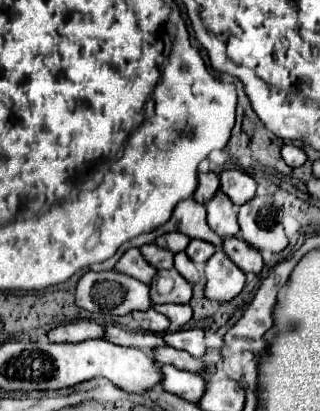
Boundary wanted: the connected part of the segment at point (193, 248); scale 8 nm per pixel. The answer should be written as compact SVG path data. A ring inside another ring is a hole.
M191 240L185 252L187 252L187 256L189 256L195 264L203 266L203 264L213 256L215 246L209 244L209 242L203 242L203 240Z

